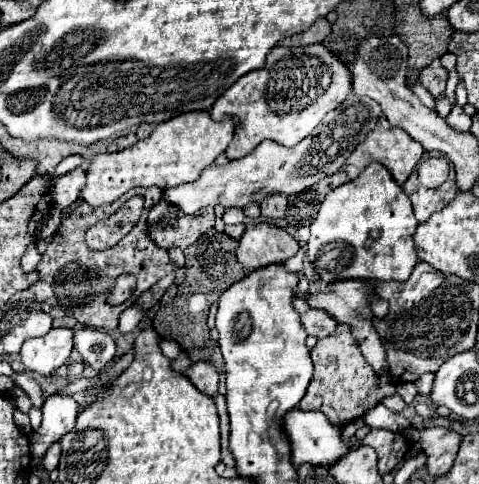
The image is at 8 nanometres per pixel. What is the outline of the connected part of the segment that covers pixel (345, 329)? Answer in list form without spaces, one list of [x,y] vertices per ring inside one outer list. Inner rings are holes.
[[[338,325],[338,329],[330,337],[318,339],[312,349],[312,363],[314,375],[298,407],[302,411],[324,413],[332,425],[344,427],[352,423],[354,417],[360,417],[368,409],[376,407],[384,397],[396,393],[394,379],[390,375],[378,377],[374,369],[370,369],[364,355],[360,355],[360,345],[356,343],[350,325]]]

